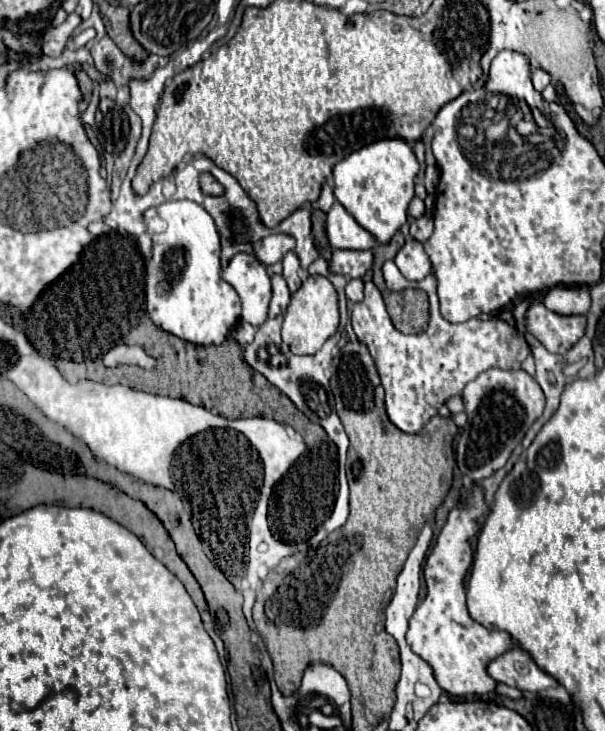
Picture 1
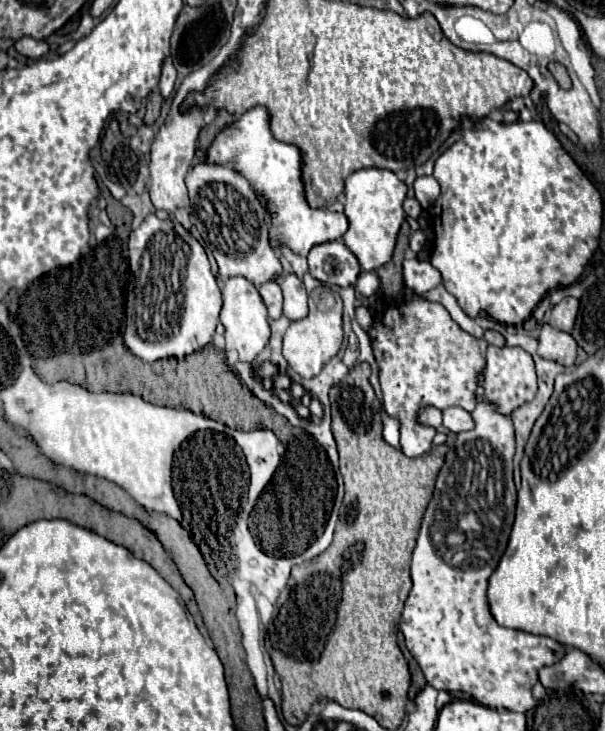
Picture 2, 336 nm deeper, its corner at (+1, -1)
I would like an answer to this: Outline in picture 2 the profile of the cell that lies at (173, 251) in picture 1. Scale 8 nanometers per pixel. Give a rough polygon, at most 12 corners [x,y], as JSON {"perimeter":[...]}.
{"perimeter":[[154,214],[130,232],[124,346],[184,358],[218,326],[204,248]]}

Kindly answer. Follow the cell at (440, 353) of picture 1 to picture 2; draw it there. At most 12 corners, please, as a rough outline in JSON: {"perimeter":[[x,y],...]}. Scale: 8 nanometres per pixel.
{"perimeter":[[420,300],[374,322],[384,408],[410,458],[432,448],[426,406],[476,406],[498,332],[466,334]]}

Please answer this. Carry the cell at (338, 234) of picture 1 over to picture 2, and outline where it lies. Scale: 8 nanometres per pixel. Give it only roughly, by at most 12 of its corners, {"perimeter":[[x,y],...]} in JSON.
{"perimeter":[[254,106],[224,126],[208,164],[250,182],[272,248],[306,256],[348,230],[310,208],[302,152],[276,140]]}

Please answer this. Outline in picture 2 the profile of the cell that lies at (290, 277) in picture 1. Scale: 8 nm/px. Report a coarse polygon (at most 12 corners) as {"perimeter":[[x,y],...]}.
{"perimeter":[[298,276],[280,278],[284,316],[292,322],[308,314],[308,294]]}

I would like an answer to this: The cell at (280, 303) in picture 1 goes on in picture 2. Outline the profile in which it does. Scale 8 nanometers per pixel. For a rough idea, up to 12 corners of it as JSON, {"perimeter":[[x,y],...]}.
{"perimeter":[[278,282],[258,288],[270,320],[282,316],[282,290]]}

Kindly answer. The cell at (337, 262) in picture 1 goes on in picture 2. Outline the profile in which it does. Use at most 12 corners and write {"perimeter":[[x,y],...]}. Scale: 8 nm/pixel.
{"perimeter":[[342,240],[308,252],[310,274],[340,288],[360,274],[356,256]]}

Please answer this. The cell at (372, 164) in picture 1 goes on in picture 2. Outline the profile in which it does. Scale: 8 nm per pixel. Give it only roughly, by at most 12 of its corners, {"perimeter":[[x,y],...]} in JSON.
{"perimeter":[[390,170],[346,178],[342,236],[362,270],[392,258],[406,184]]}

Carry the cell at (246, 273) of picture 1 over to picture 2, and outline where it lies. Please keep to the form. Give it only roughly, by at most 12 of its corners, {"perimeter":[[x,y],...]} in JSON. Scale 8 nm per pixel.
{"perimeter":[[228,278],[220,322],[224,352],[252,362],[270,340],[252,282]]}

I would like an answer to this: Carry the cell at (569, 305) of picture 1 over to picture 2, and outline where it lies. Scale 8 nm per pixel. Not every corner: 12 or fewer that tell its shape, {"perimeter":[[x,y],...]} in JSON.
{"perimeter":[[564,298],[552,308],[548,324],[570,332],[578,300]]}

